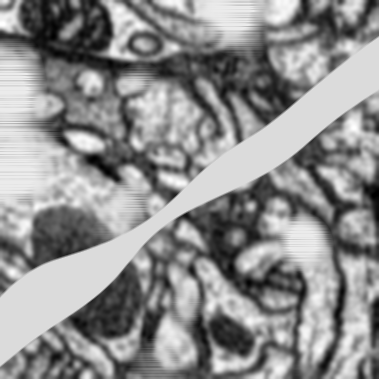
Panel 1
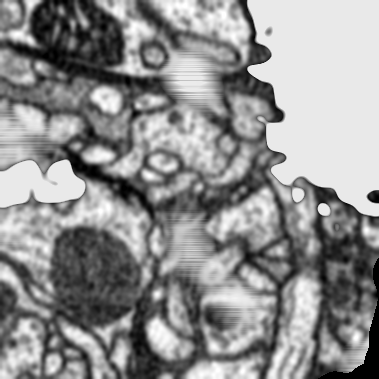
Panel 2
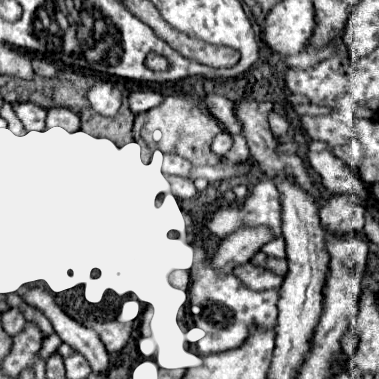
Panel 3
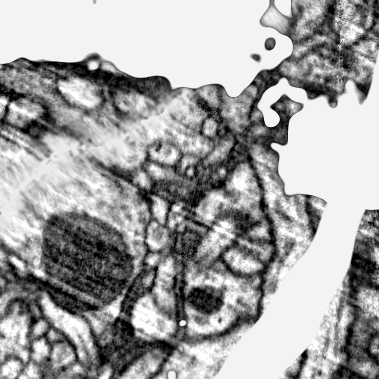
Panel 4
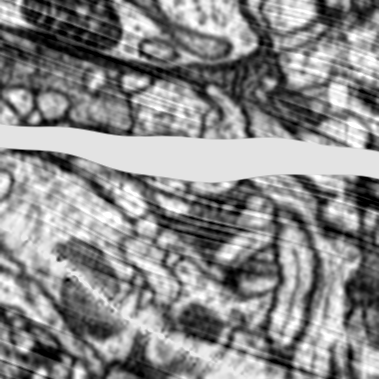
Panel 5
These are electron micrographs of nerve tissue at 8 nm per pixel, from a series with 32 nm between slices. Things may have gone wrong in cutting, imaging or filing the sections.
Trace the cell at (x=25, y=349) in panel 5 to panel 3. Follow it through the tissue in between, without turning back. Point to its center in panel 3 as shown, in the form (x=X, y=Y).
(x=13, y=321)

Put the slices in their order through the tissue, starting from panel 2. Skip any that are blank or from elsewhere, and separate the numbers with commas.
2, 4, 3, 1, 5

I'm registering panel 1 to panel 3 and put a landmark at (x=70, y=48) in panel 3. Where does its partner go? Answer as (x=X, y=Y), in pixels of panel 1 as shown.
(x=60, y=35)

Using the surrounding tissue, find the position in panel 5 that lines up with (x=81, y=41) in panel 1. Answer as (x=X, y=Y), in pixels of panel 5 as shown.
(x=87, y=38)

